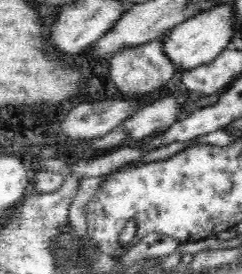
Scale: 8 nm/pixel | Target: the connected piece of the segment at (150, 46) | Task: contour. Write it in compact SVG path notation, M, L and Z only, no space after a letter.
M157 36L141 46L125 46L117 50L111 58L111 80L119 91L127 94L129 98L149 94L164 85L170 85L177 68L171 63L164 49L164 36Z

